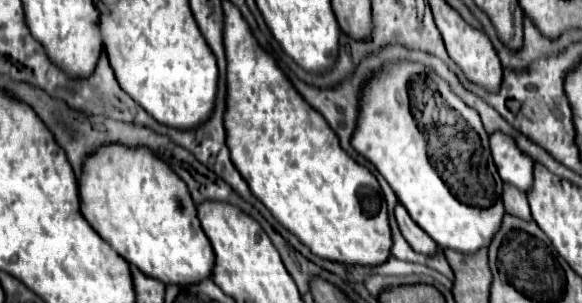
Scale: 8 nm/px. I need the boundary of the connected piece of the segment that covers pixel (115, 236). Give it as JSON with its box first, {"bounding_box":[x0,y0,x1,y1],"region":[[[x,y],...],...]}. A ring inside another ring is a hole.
{"bounding_box":[78,145,214,285],"region":[[[102,145],[96,147],[82,165],[82,175],[78,179],[78,195],[80,195],[80,211],[84,219],[96,229],[96,233],[128,263],[136,265],[142,273],[160,279],[162,283],[176,283],[188,285],[192,281],[204,279],[212,271],[214,253],[210,247],[208,237],[204,235],[196,205],[190,197],[186,183],[158,159],[148,147],[144,145]]]}

